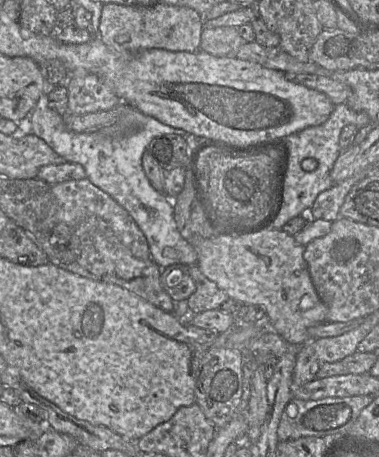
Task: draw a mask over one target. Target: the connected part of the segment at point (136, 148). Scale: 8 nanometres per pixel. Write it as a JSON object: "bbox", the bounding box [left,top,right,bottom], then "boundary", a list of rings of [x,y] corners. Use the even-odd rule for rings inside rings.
{"bbox":[20,94,197,269],"boundary":[[[44,94],[39,99],[29,117],[20,125],[21,130],[28,130],[30,133],[43,139],[58,155],[63,157],[66,162],[78,163],[84,167],[87,179],[102,191],[109,194],[134,219],[146,237],[151,259],[161,269],[165,269],[166,267],[175,264],[197,264],[197,253],[195,249],[182,237],[177,228],[177,224],[174,219],[173,199],[171,201],[167,195],[157,191],[151,185],[145,175],[142,165],[143,154],[147,151],[147,147],[153,139],[167,134],[177,134],[186,138],[189,133],[182,129],[166,125],[153,117],[141,113],[135,108],[131,108],[130,111],[126,111],[124,117],[122,117],[116,124],[119,125],[119,127],[128,127],[130,132],[122,136],[110,136],[108,134],[103,134],[101,131],[91,133],[73,132],[66,127],[63,117],[49,107],[47,95]]]}

